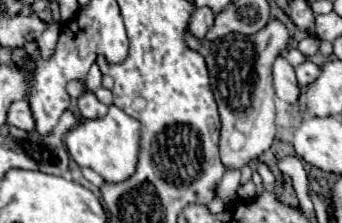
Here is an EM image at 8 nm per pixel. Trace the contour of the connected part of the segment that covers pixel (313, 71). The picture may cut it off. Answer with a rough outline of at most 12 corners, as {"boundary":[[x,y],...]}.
{"boundary":[[313,62],[297,66],[299,84],[305,88],[313,84],[321,68]]}

